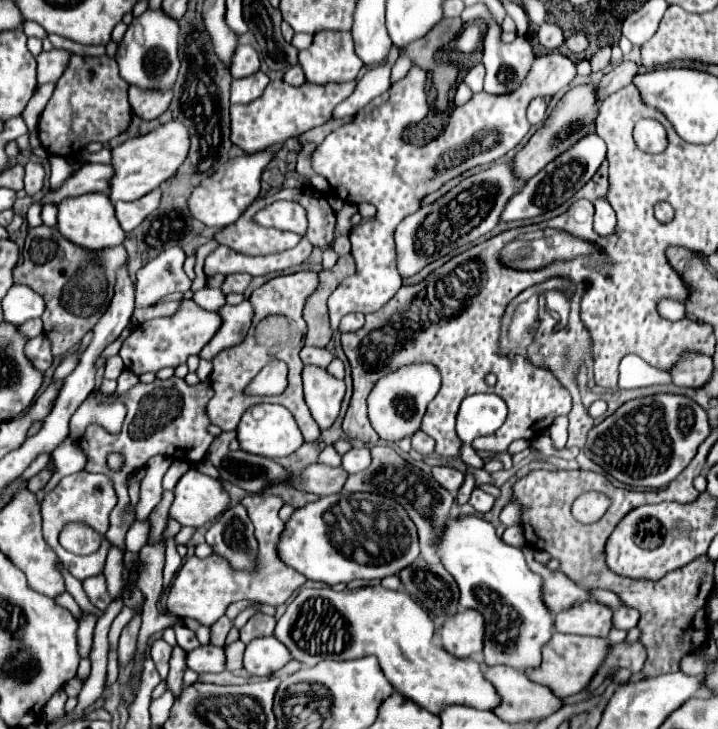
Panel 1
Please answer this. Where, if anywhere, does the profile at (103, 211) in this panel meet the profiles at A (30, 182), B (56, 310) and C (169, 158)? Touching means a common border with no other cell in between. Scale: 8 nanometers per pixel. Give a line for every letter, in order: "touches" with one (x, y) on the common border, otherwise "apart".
A: apart
B: touches (80, 246)
C: touches (109, 198)

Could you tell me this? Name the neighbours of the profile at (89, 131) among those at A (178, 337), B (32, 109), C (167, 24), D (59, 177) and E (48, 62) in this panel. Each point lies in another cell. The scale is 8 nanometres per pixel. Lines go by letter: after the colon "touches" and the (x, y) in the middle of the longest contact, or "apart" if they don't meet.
A: apart
B: touches (44, 108)
C: touches (119, 73)
D: touches (59, 156)
E: touches (65, 68)

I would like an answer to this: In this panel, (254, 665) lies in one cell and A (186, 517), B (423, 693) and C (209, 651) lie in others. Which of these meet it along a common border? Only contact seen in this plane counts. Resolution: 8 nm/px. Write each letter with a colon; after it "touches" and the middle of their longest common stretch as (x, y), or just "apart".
A: apart
B: touches (284, 645)
C: apart

